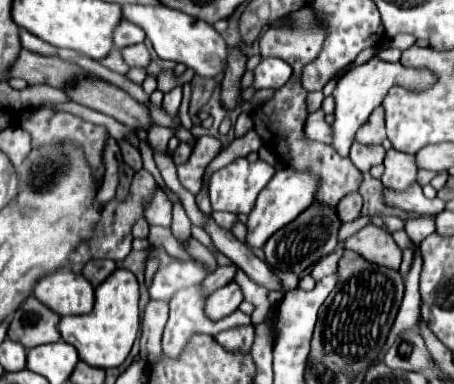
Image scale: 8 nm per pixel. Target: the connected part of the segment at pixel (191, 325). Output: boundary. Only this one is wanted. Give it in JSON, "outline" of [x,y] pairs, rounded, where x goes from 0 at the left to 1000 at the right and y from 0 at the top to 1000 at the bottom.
{"outline":[[[430,737],[421,747],[407,747],[407,753],[394,753],[377,784],[372,784],[372,836],[363,846],[363,867],[359,867],[359,883],[355,883],[355,904],[368,924],[394,924],[394,914],[403,909],[403,883],[412,883],[421,867],[456,867],[456,872],[478,872],[496,857],[509,857],[509,852],[522,852],[522,846],[544,846],[553,841],[553,826],[531,815],[526,805],[513,810],[513,820],[500,820],[496,831],[482,831],[482,836],[465,836],[465,831],[452,831],[452,789],[456,789],[456,763],[447,763],[447,742],[443,737]]]}

